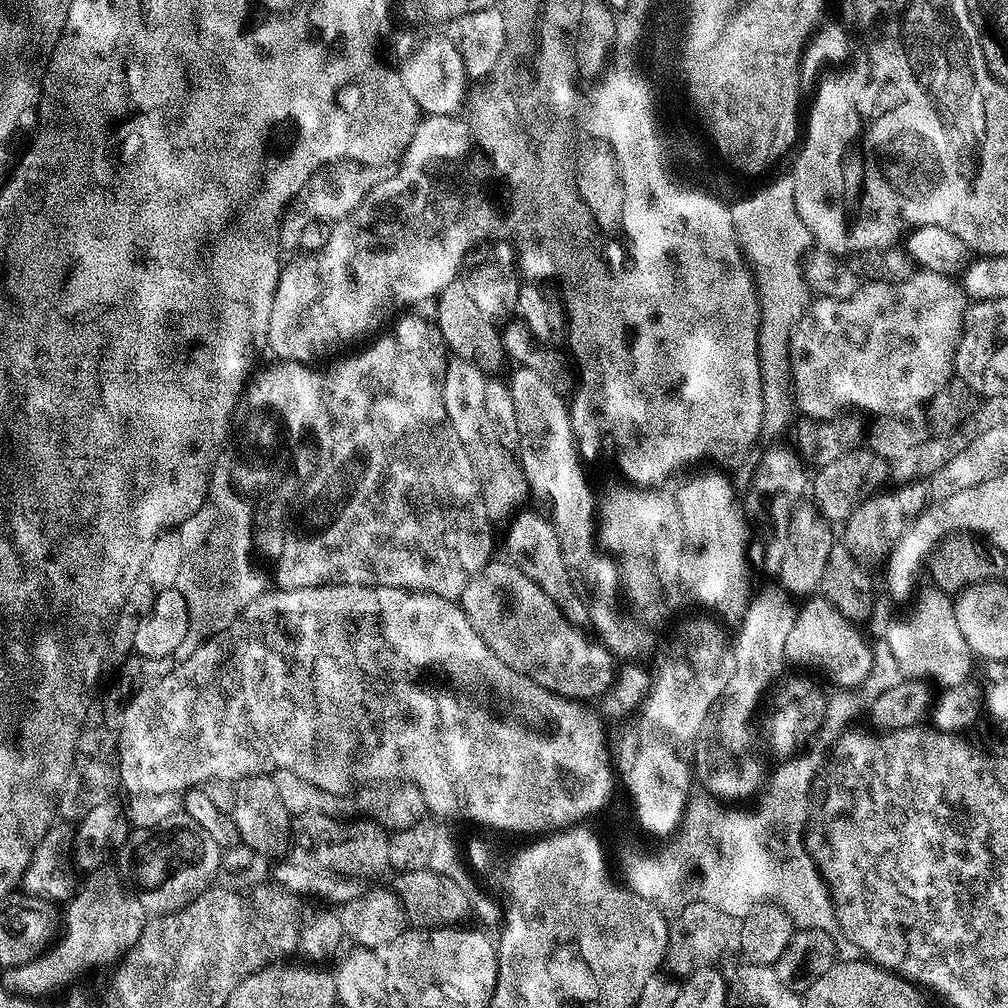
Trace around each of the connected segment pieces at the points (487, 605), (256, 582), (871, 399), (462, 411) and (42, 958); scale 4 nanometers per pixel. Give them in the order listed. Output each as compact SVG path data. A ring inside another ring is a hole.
M496 563L486 565L483 572L468 583L458 601L482 642L486 642L506 666L554 694L581 702L603 697L613 687L608 677L614 663L612 653L583 627L571 624L526 574L513 568L511 563Z
M231 483L218 484L209 491L208 499L205 500L202 507L178 529L182 538L182 570L178 574L176 584L182 598L185 599L186 609L189 611L189 628L186 630L185 640L179 649L185 657L194 654L200 644L232 627L240 619L244 609L249 608L253 602L265 595L267 588L264 587L270 584L269 577L267 580L252 565L252 556L254 557L252 542L253 505L248 505L244 501L247 499Z
M858 291L849 300L828 297L813 299L789 340L790 396L794 401L795 411L797 413L800 411L804 416L809 416L812 422L823 422L834 420L837 416L851 413L853 410L885 416L888 412L911 412L927 405L934 394L946 387L949 380L953 379L952 363L956 353L956 344L960 340L960 331L964 329L965 311L966 296L963 291L958 296L863 296Z
M449 359L444 368L444 385L442 386L442 402L446 406L446 414L454 434L458 434L458 442L466 446L466 454L470 454L470 462L474 462L474 470L480 479L480 489L486 502L488 517L493 522L511 521L517 512L525 507L524 499L529 499L528 483L520 461L494 434L494 426L490 422L490 414L486 410L486 386L489 377L482 369L465 360Z
M97 870L87 877L88 881L81 888L79 885L78 891L67 901L62 916L62 931L48 951L3 973L2 986L7 992L29 998L48 996L95 968L104 968L112 963L115 965L128 949L135 946L146 923L144 907L124 887L119 875L108 871Z

